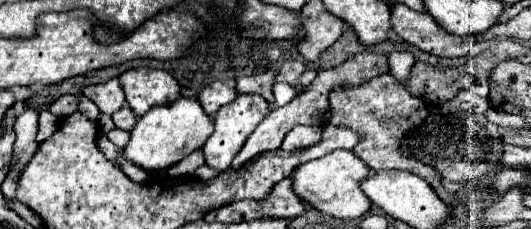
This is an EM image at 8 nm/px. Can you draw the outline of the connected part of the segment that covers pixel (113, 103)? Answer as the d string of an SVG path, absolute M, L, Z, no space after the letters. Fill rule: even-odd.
M117 78L109 80L105 84L89 86L89 88L85 88L83 94L91 102L95 102L103 114L109 114L109 116L115 114L125 104L125 94L123 94L123 88L121 88L121 84L119 84Z

